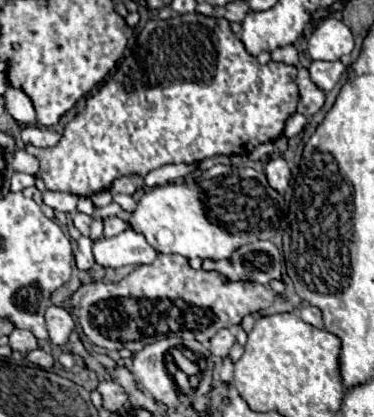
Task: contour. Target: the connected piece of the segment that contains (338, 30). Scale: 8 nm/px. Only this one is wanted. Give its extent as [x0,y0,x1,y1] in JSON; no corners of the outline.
[308,17,354,61]

